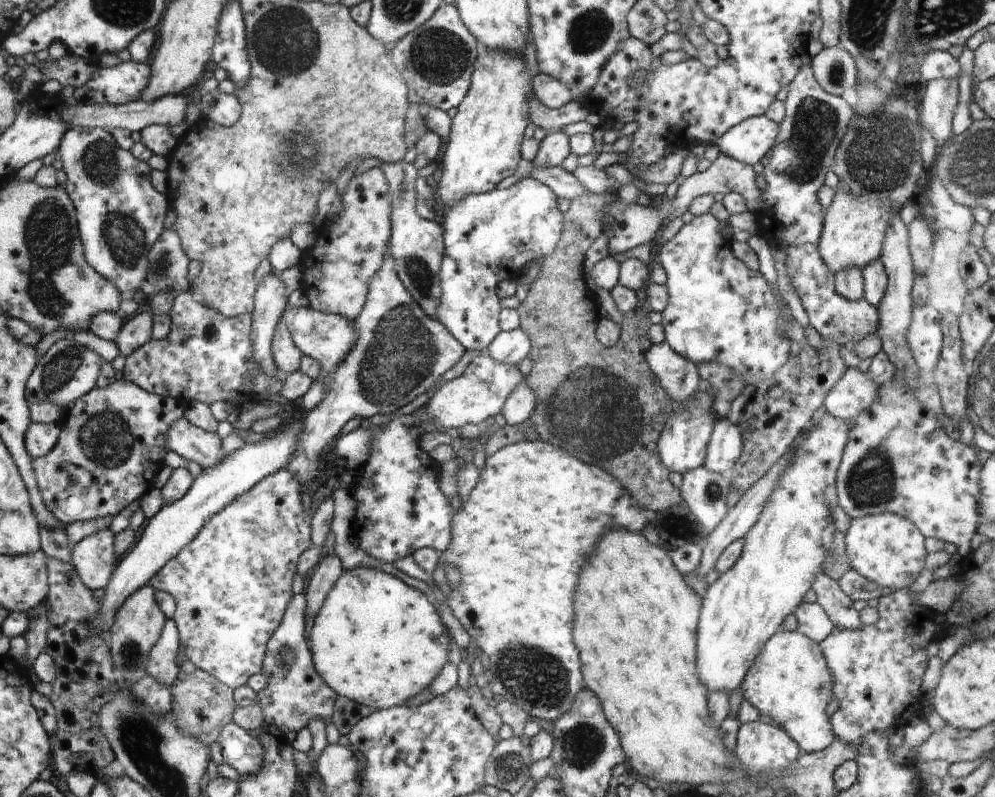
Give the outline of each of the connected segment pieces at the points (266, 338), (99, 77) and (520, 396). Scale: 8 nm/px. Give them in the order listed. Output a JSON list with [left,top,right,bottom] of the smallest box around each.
[[250,265,303,375],[73,61,150,105],[500,382,536,428]]

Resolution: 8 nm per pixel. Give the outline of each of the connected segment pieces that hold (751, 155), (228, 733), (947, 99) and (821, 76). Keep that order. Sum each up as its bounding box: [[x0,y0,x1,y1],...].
[[716,114,779,165],[217,721,265,780],[920,79,958,150],[810,46,857,97]]

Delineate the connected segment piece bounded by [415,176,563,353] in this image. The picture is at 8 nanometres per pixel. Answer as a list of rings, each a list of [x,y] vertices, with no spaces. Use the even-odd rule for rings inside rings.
[[[530,176],[503,190],[492,189],[487,193],[474,193],[454,201],[452,205],[439,205],[435,199],[437,188],[428,185],[426,179],[418,177],[415,182],[420,194],[437,216],[436,222],[442,227],[443,257],[439,268],[441,297],[435,318],[449,333],[462,344],[465,350],[485,352],[494,337],[501,331],[499,312],[502,310],[496,296],[496,287],[504,279],[516,280],[522,276],[522,268],[530,263],[538,263],[551,255],[563,231],[563,212],[557,205],[554,191]]]

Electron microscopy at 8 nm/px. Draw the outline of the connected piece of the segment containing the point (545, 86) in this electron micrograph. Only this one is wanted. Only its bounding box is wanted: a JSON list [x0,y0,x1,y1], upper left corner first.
[532,73,572,109]

